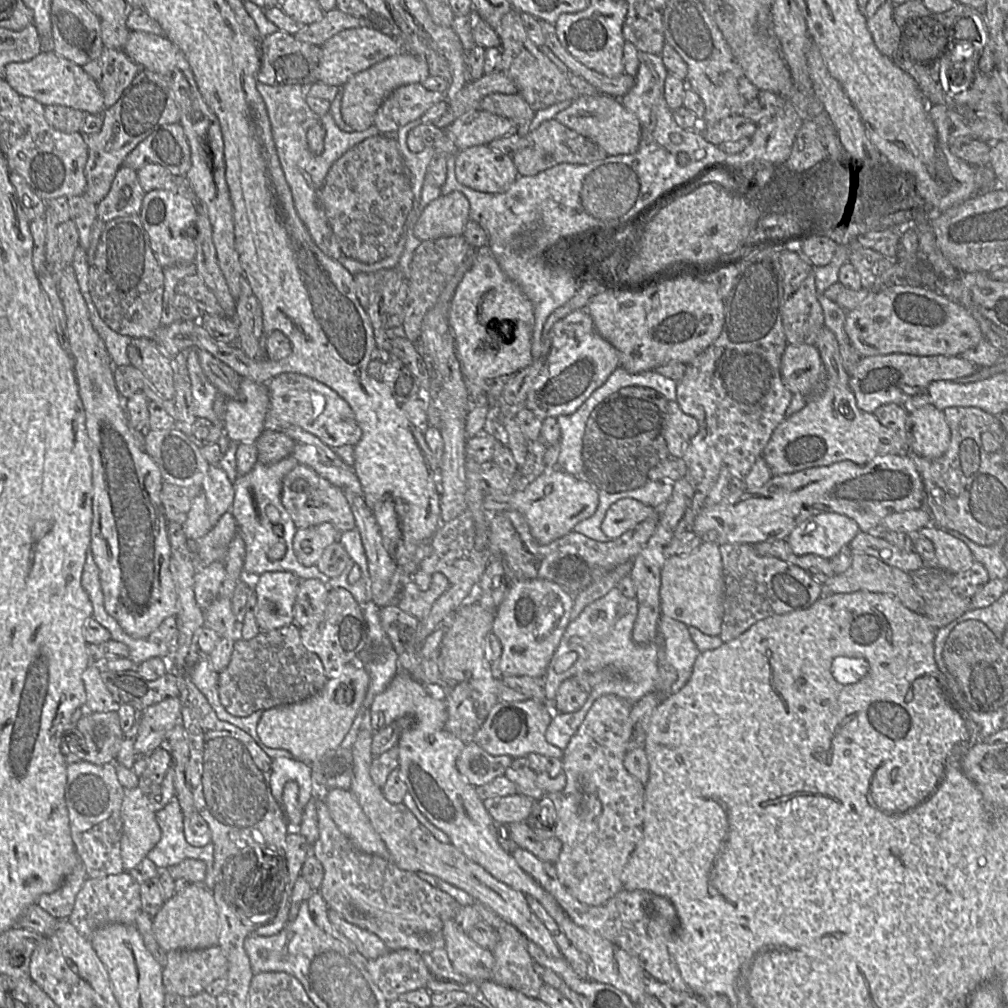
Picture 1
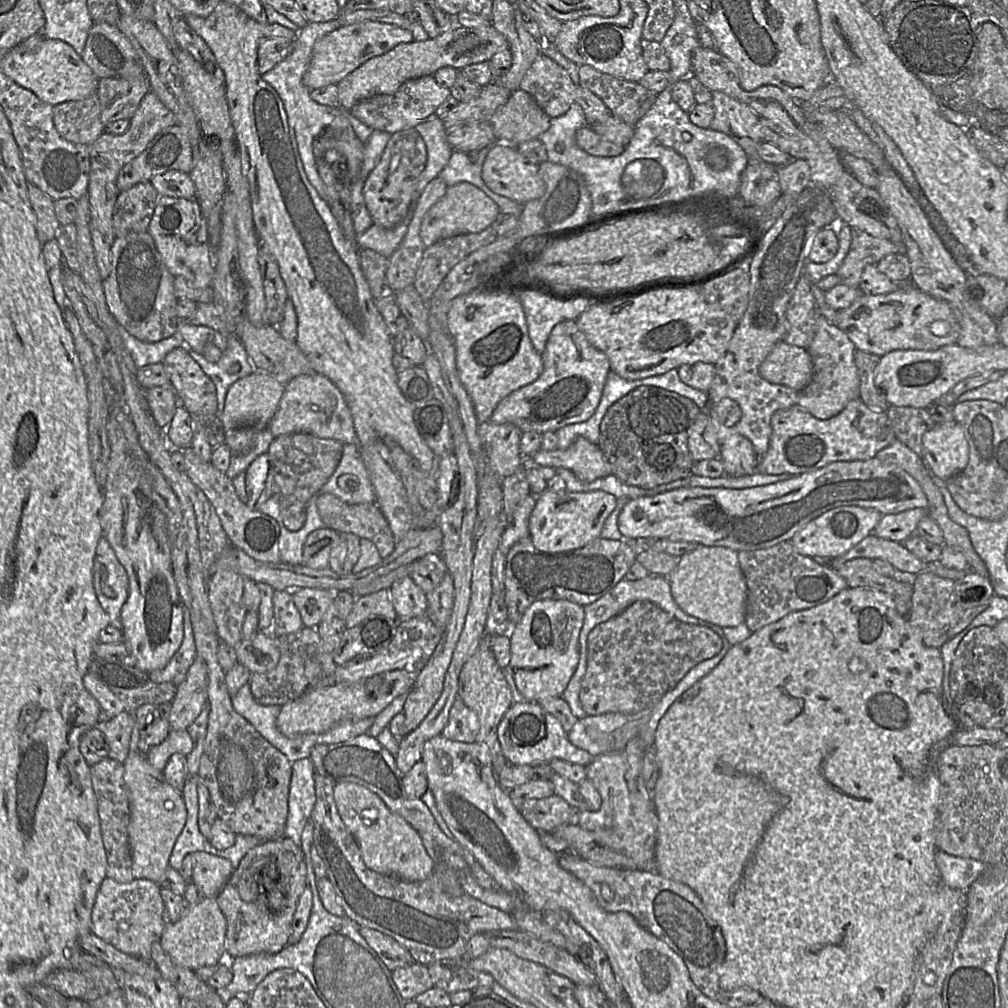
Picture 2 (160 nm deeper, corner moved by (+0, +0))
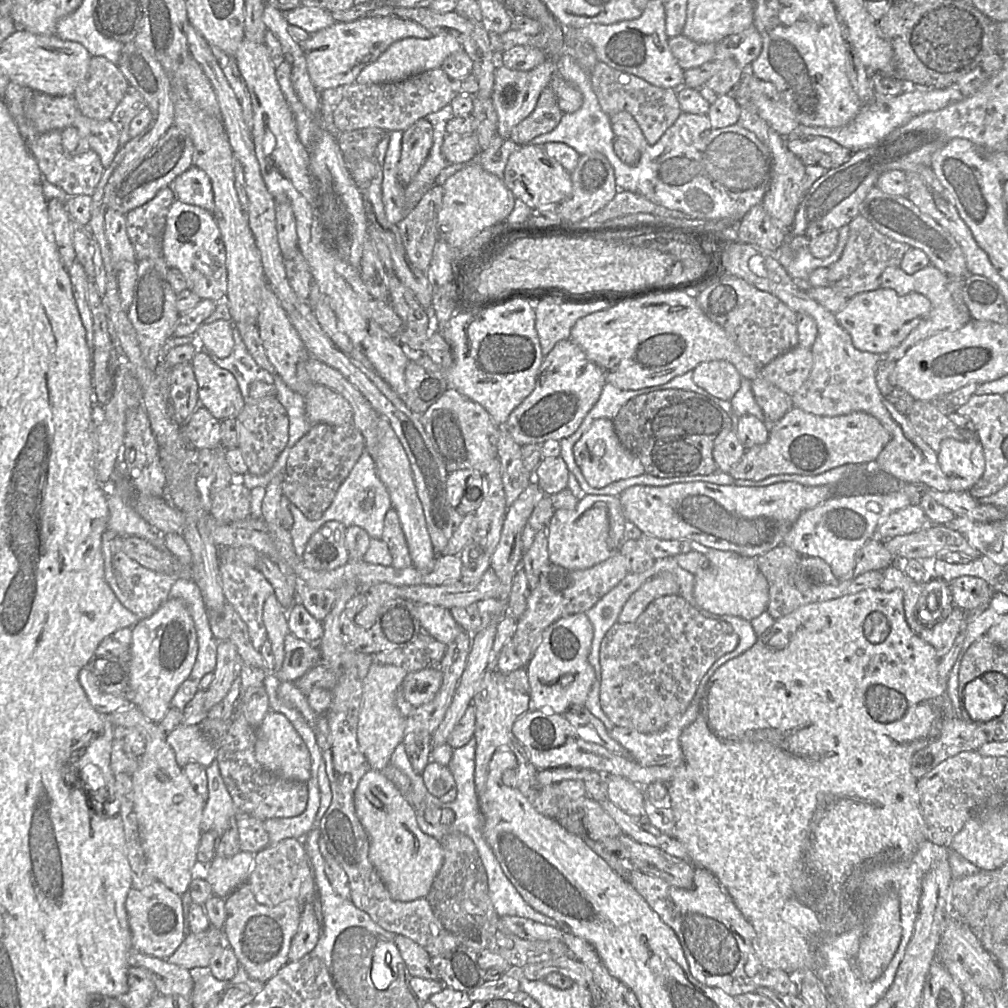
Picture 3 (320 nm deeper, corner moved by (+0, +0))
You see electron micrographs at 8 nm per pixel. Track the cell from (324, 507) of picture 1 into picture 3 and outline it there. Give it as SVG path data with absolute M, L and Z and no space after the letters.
M392 508L385 515L380 539L387 544L392 555L391 566L397 569L414 566L399 516Z

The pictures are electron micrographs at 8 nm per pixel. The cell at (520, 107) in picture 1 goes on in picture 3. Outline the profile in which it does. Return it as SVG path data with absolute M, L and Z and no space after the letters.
M550 87L540 94L534 110L511 131L509 139L517 145L529 144L535 137L546 134L557 127L563 112Z

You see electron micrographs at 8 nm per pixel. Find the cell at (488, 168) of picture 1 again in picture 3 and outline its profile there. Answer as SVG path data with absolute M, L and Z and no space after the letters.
M518 145L508 158L502 179L515 198L531 209L545 204L560 204L572 192L571 172L550 157L543 145Z

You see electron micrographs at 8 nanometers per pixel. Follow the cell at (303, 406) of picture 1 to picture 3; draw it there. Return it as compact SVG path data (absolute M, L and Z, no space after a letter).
M320 385L310 386L304 394L306 417L312 425L333 426L353 423L353 411L339 393Z

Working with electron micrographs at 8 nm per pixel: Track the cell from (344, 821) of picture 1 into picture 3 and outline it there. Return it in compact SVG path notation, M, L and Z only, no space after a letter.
M371 769L361 778L354 804L369 837L369 860L391 897L401 902L426 898L443 864L441 841L420 829L415 809L381 771Z

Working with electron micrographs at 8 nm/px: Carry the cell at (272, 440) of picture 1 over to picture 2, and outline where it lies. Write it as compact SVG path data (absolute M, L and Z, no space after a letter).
M292 433L275 437L267 451L270 469L258 506L269 497L276 496L280 501L285 526L291 531L300 530L306 521L308 503L319 494L336 470L343 446L344 444L337 440L320 438L308 433Z

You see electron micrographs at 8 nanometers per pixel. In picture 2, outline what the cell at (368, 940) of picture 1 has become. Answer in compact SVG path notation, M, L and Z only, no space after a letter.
M362 926L359 932L389 970L393 971L415 963L410 952L392 937Z

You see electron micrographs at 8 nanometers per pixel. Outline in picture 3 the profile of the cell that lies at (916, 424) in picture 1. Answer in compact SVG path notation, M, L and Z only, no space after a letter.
M946 438L941 441L937 455L951 491L968 492L985 471L985 457L979 440Z

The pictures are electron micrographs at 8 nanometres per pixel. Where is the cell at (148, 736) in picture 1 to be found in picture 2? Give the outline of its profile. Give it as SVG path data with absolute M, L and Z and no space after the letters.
M196 657L186 678L176 687L167 717L171 731L186 730L208 707L207 666L202 658Z

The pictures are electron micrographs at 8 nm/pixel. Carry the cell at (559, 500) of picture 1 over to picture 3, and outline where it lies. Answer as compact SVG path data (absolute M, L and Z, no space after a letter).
M586 494L574 509L558 510L546 529L550 562L569 570L591 568L620 551L626 519L618 496Z

